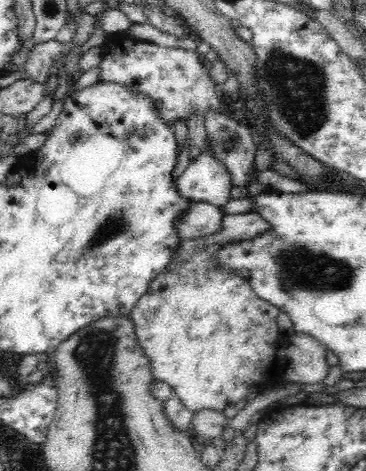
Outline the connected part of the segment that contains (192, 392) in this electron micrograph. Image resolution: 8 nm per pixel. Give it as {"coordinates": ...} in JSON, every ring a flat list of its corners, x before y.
{"coordinates":[[213,244,207,247,200,247,194,249,187,261,183,263,169,263,167,267,156,275,156,278,152,280,146,294,138,299,138,302,134,305,134,308,130,312,130,319,134,323,134,333,136,333,136,340,144,354,150,359,150,365,152,365,152,375,156,381,165,382,174,389,175,395,181,401,181,404,188,408,193,414,200,412,200,410,216,410,217,412,223,412,229,406,235,406,236,403,240,403,243,399,246,400,247,396,251,394,258,395,265,391,270,391,272,388,277,387,279,384,283,385,282,377,284,375,284,369,287,363,286,358,286,346,288,339,280,331,278,323,276,323,276,317,279,313,279,308,260,299,250,283,245,278,240,277,236,271,230,271,224,269,224,267,216,267,214,263,214,256,216,252,222,248,223,244]]}

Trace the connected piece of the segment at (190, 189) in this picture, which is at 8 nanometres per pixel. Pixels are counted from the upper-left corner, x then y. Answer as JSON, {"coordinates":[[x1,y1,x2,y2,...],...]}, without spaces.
{"coordinates":[[208,143,175,181,178,194,186,200,208,202,219,209,230,202,232,178,226,165,222,165,222,161,214,157]]}

